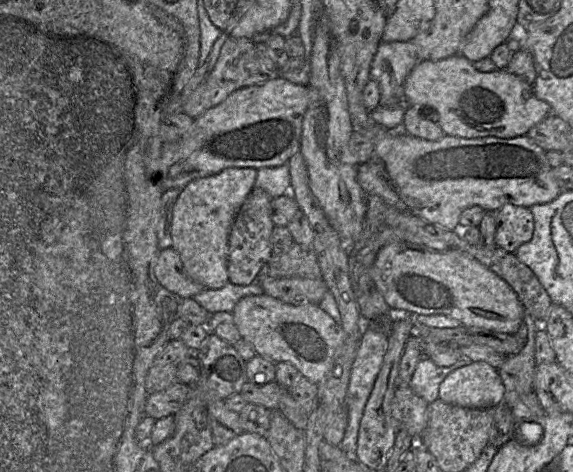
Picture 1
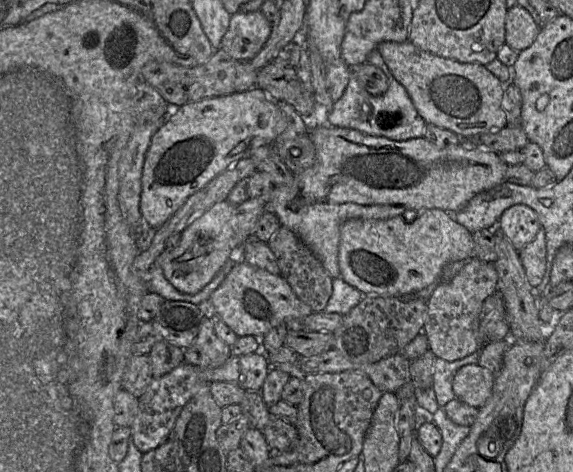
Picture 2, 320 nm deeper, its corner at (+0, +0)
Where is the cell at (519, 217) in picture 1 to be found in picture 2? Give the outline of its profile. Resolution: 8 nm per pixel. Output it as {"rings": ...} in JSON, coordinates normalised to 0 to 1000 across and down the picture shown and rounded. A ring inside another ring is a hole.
{"rings":[[[902,432],[883,443],[869,470],[873,492],[901,532],[928,513],[944,487],[937,451],[920,434]]]}

